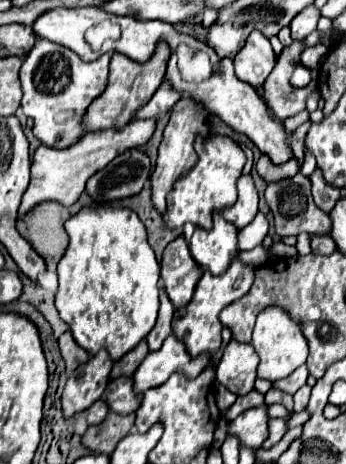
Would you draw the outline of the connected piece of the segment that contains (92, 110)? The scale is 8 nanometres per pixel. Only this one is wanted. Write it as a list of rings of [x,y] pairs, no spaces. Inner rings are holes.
[[[160,45],[156,49],[156,57],[148,61],[148,65],[140,65],[122,53],[114,53],[110,61],[110,75],[108,75],[108,85],[102,95],[98,95],[92,105],[84,113],[84,125],[88,131],[102,131],[102,129],[124,129],[132,119],[136,119],[136,111],[144,107],[156,89],[160,87],[166,71],[166,61],[168,61],[168,49]]]

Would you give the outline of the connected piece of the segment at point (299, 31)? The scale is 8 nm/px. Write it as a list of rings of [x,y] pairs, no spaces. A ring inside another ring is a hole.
[[[308,5],[308,9],[300,11],[290,23],[292,39],[306,39],[316,29],[318,19],[320,19],[320,9],[316,9],[314,5]]]

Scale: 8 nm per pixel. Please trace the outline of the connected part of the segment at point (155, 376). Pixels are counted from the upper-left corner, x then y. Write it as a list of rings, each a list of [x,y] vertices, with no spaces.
[[[170,335],[162,343],[162,347],[158,351],[152,351],[136,369],[134,391],[142,395],[144,391],[168,381],[168,377],[174,373],[180,373],[186,379],[196,379],[208,365],[208,359],[210,359],[208,355],[192,359],[186,353],[186,347],[174,335]]]

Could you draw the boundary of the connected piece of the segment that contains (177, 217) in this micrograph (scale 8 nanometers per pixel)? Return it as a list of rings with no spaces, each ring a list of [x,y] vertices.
[[[210,133],[206,137],[196,137],[194,149],[198,153],[198,161],[192,167],[188,175],[184,175],[174,189],[168,195],[168,213],[164,215],[164,221],[168,227],[182,227],[184,223],[194,223],[204,229],[212,227],[212,211],[222,211],[224,207],[232,205],[238,197],[236,181],[242,175],[242,167],[246,163],[244,151],[240,145],[226,137],[226,135],[216,135]]]

